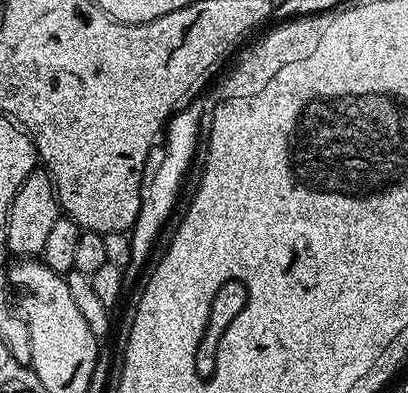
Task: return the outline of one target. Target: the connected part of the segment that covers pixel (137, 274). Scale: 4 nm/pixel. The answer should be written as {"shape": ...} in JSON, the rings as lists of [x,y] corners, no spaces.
{"shape":[[[197,99],[190,102],[186,108],[180,113],[175,113],[173,117],[168,119],[166,126],[166,136],[164,141],[164,158],[160,161],[160,166],[156,169],[156,174],[147,178],[146,184],[140,194],[140,210],[138,211],[138,219],[136,224],[130,230],[132,239],[132,258],[127,267],[124,268],[124,292],[125,298],[135,298],[144,292],[148,286],[148,281],[152,278],[153,271],[156,270],[156,264],[164,257],[164,253],[168,250],[168,244],[174,239],[176,234],[176,226],[178,224],[178,209],[176,213],[176,200],[180,197],[180,184],[184,181],[184,176],[188,173],[188,168],[192,165],[192,156],[196,153],[196,144],[201,144],[202,129],[200,133],[200,120],[205,120],[206,109],[204,113],[203,100]]]}

